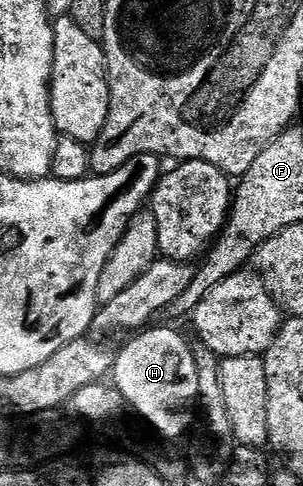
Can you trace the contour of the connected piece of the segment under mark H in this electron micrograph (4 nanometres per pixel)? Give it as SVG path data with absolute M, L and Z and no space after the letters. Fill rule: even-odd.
M147 327L130 338L134 340L128 341L122 349L120 347L117 349L114 357L112 383L120 390L120 394L124 394L124 398L130 403L135 413L153 431L155 428L160 435L167 436L170 440L178 440L182 435L185 437L191 431L192 412L190 416L190 407L195 407L198 399L198 371L194 361L194 348L186 345L186 340L180 333L173 332L170 328L158 327Z

